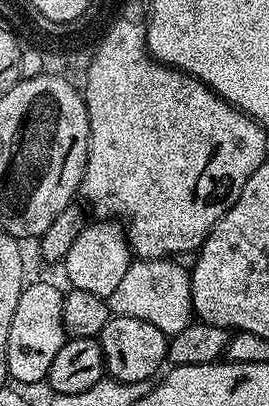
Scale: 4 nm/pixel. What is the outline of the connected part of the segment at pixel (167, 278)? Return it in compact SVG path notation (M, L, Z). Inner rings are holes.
M132 259L129 270L121 277L117 290L109 298L114 315L125 318L141 318L141 322L149 322L157 326L167 337L181 334L185 326L193 323L191 307L191 273L178 264L178 259L161 260Z

